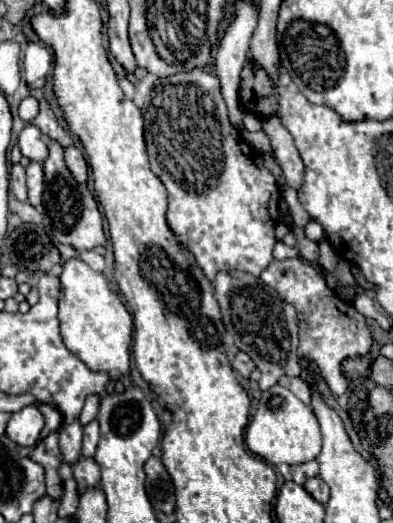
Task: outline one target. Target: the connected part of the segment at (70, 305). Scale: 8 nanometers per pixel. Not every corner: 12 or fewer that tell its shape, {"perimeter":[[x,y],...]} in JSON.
{"perimeter":[[63,264],[65,346],[111,382],[129,374],[133,318],[101,272]]}

